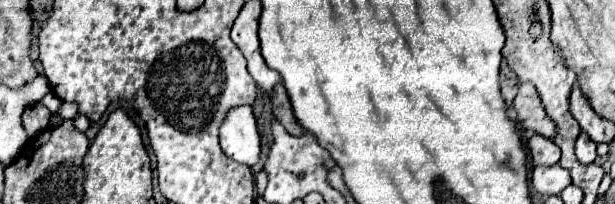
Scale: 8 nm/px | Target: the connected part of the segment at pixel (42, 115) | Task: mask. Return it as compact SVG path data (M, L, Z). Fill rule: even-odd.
M43 104L27 106L25 112L23 112L27 136L33 138L33 136L37 136L39 132L45 132L45 130L49 128L49 118L51 118L51 112L49 112Z

